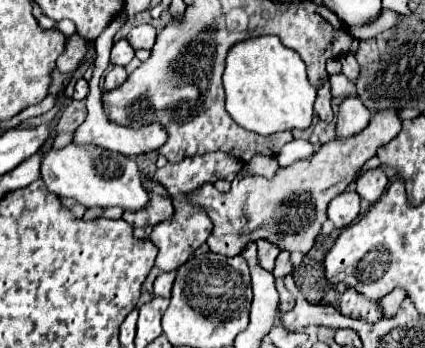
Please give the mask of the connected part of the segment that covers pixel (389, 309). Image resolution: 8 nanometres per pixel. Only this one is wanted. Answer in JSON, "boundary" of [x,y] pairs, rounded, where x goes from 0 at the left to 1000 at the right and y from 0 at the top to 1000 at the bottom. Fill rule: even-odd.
{"boundary":[[[929,828],[925,839],[906,845],[906,856],[892,856],[892,862],[887,862],[892,879],[896,879],[896,891],[901,891],[901,902],[906,902],[906,914],[920,914],[920,908],[934,897],[934,885],[939,885],[939,874],[944,874],[944,862],[948,862],[953,851],[958,851],[953,833]]]}

